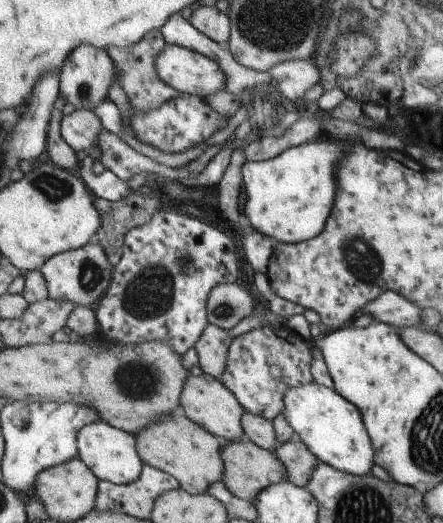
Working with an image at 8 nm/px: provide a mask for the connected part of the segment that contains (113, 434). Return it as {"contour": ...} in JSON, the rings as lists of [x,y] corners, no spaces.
{"contour":[[[99,420],[88,424],[78,435],[78,456],[85,461],[97,478],[118,485],[126,485],[135,482],[144,470],[144,460],[138,453],[137,436],[121,430],[109,421]]]}

